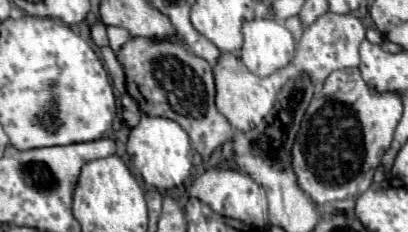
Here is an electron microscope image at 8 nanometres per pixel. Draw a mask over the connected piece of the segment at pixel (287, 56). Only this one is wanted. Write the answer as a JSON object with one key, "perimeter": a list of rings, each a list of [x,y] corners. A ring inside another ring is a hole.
{"perimeter":[[[272,17],[246,21],[242,27],[242,63],[258,77],[268,77],[286,67],[294,57],[294,39],[288,29]]]}

